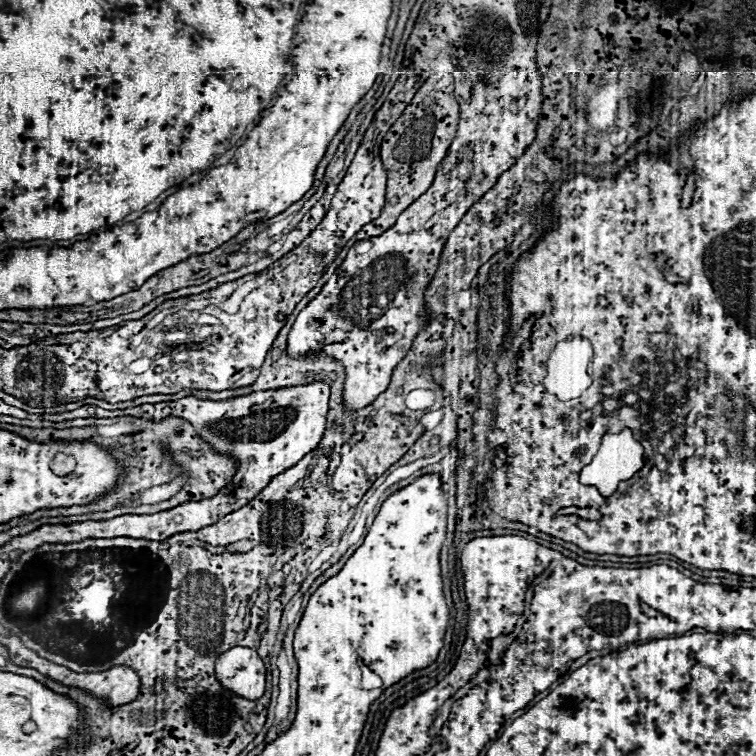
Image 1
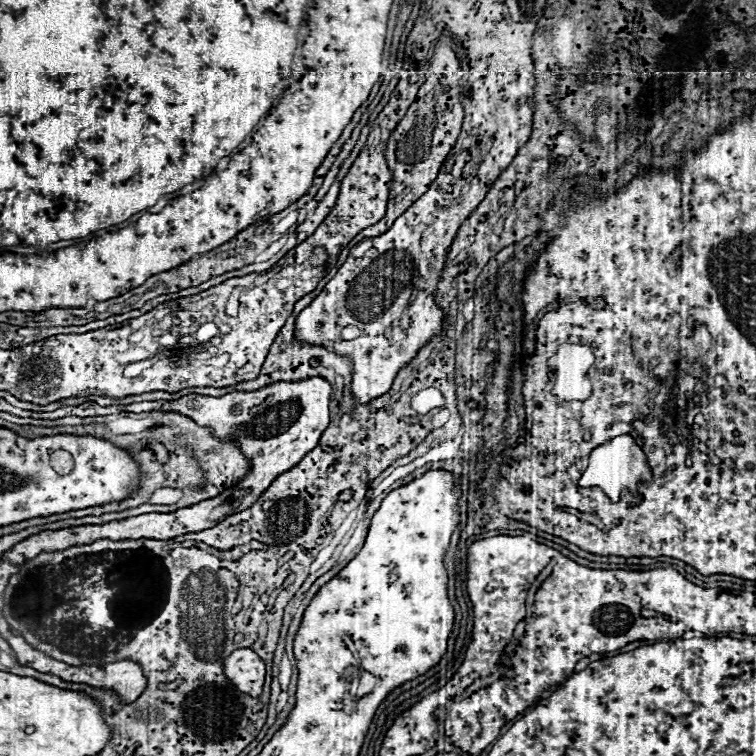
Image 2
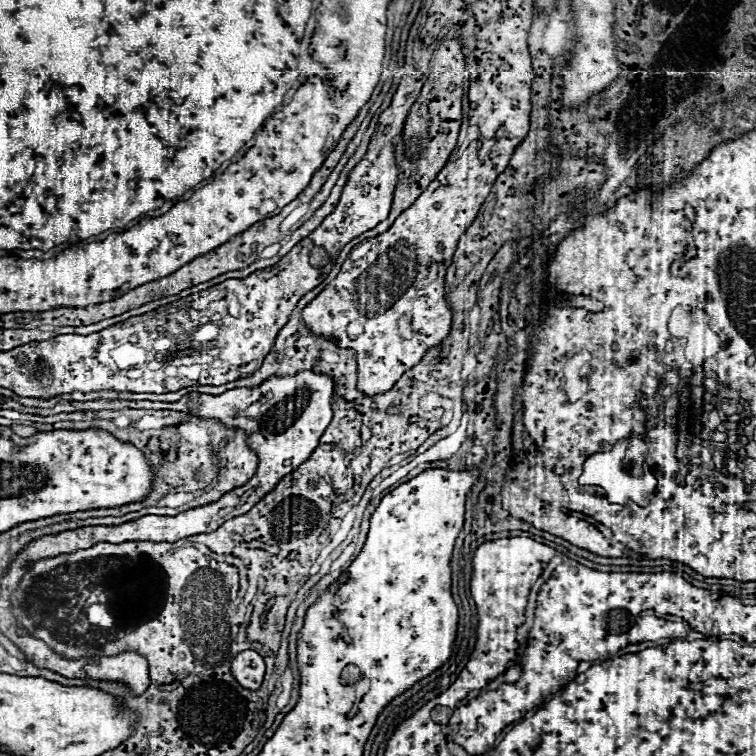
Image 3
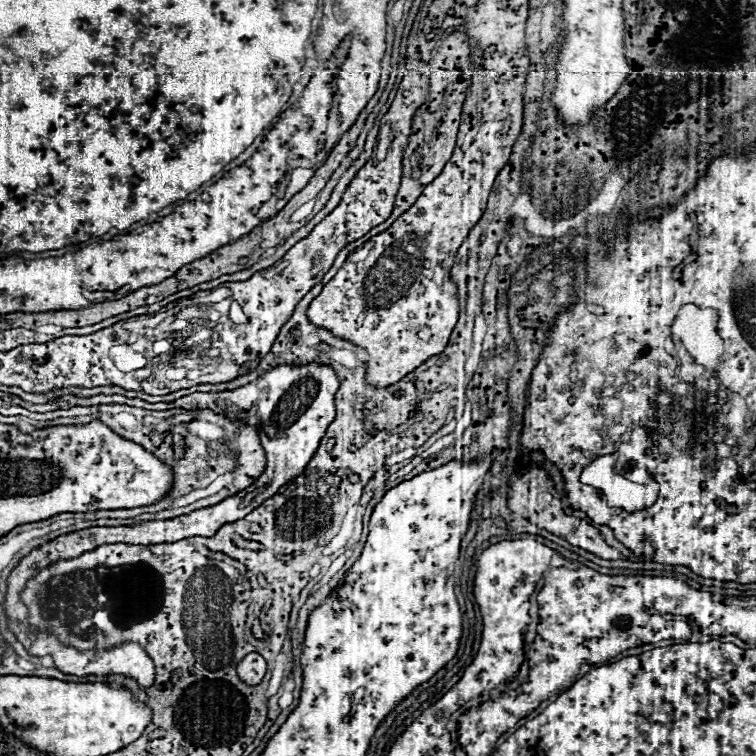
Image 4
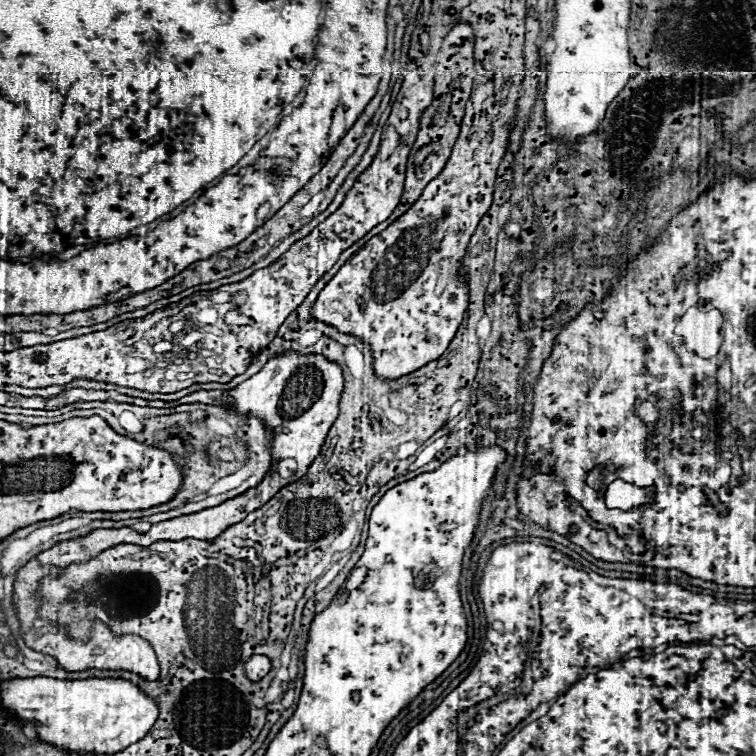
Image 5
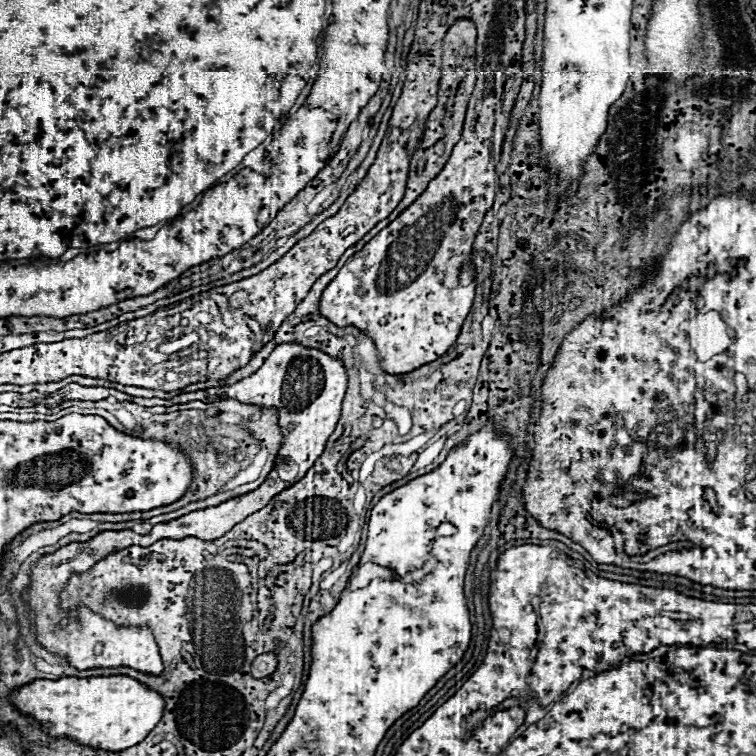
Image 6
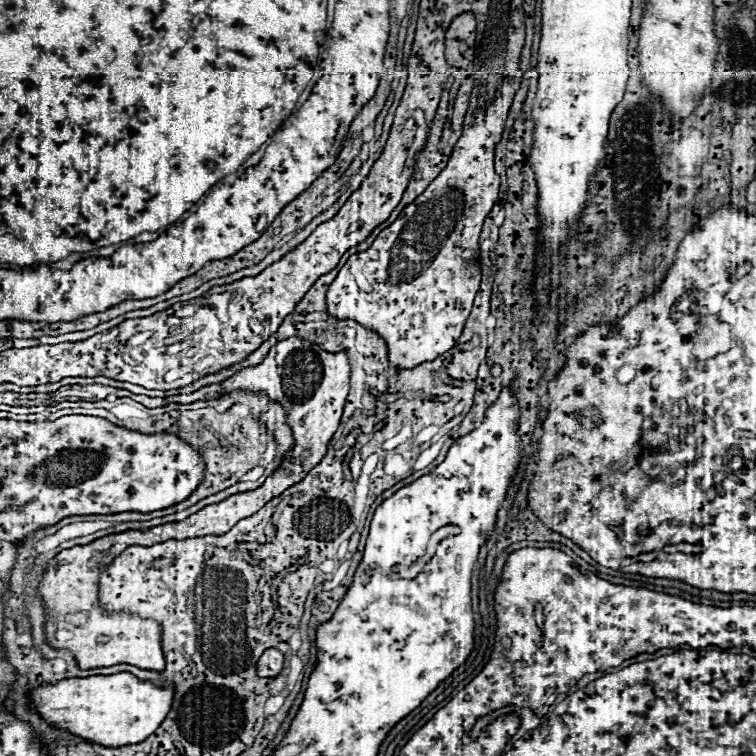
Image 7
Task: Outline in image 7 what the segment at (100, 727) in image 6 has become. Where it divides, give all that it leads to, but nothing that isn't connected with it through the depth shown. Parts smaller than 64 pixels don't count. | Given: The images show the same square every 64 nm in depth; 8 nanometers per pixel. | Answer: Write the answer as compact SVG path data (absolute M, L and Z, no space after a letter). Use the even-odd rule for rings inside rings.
M130 672L68 678L46 684L30 692L32 706L52 726L62 726L72 734L102 746L126 746L146 740L164 722L174 700L174 686L160 688L148 680L138 680Z

